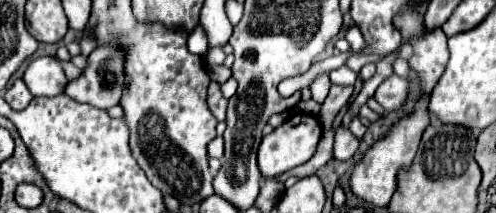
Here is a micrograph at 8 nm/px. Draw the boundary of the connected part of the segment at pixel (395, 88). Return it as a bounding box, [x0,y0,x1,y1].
[374,75,408,111]

